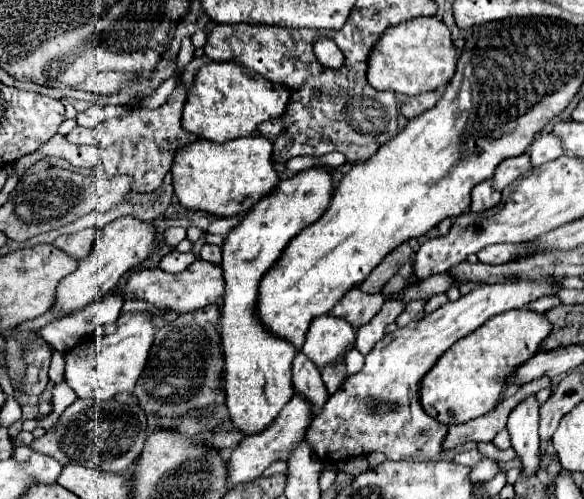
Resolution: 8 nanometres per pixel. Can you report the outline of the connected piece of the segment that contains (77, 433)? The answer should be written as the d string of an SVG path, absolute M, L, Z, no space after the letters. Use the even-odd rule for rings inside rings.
M76 400L70 404L56 426L50 428L42 438L36 438L30 448L58 460L60 464L80 464L104 472L126 472L130 464L142 454L144 442L148 438L146 414L140 406L94 400Z

